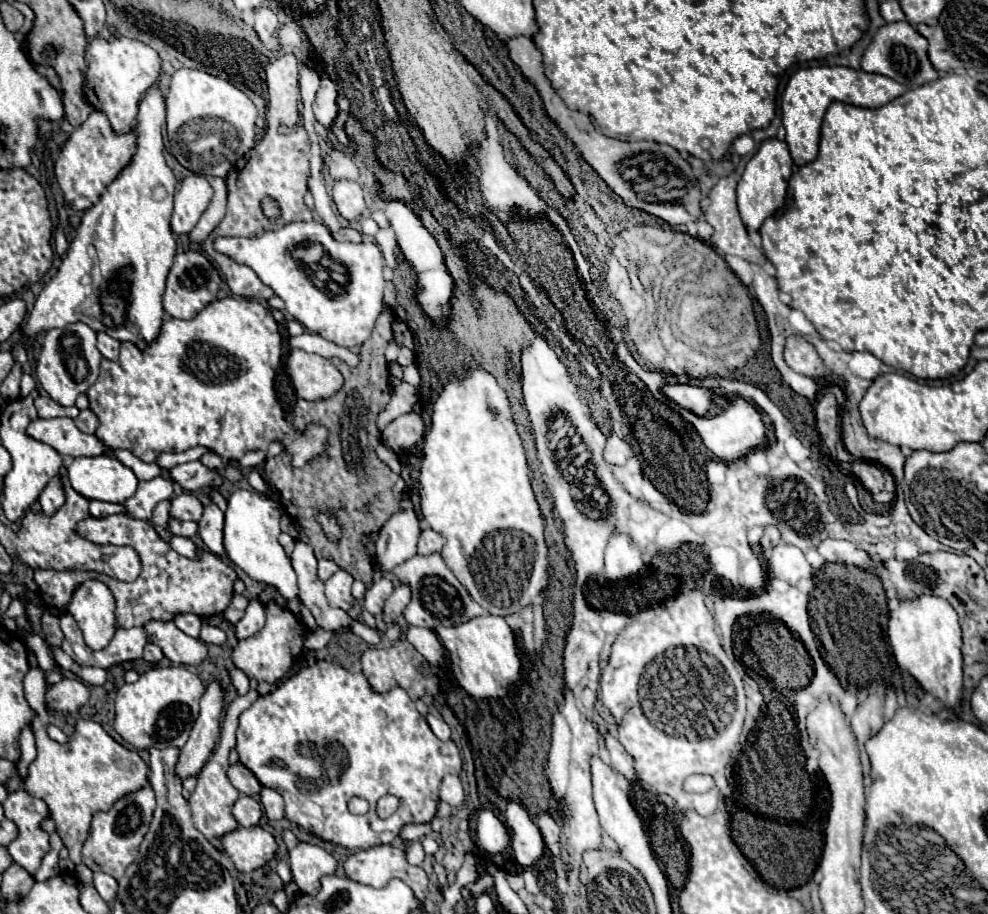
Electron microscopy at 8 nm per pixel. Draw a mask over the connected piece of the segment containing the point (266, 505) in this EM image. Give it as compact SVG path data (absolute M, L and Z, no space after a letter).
M234 491L232 497L228 499L228 509L226 509L224 547L226 547L228 559L234 565L238 565L242 571L246 571L252 579L278 587L288 601L288 609L294 615L298 615L296 575L290 565L290 559L286 557L282 545L278 543L280 517L282 517L282 507L270 497L258 495L256 491Z

